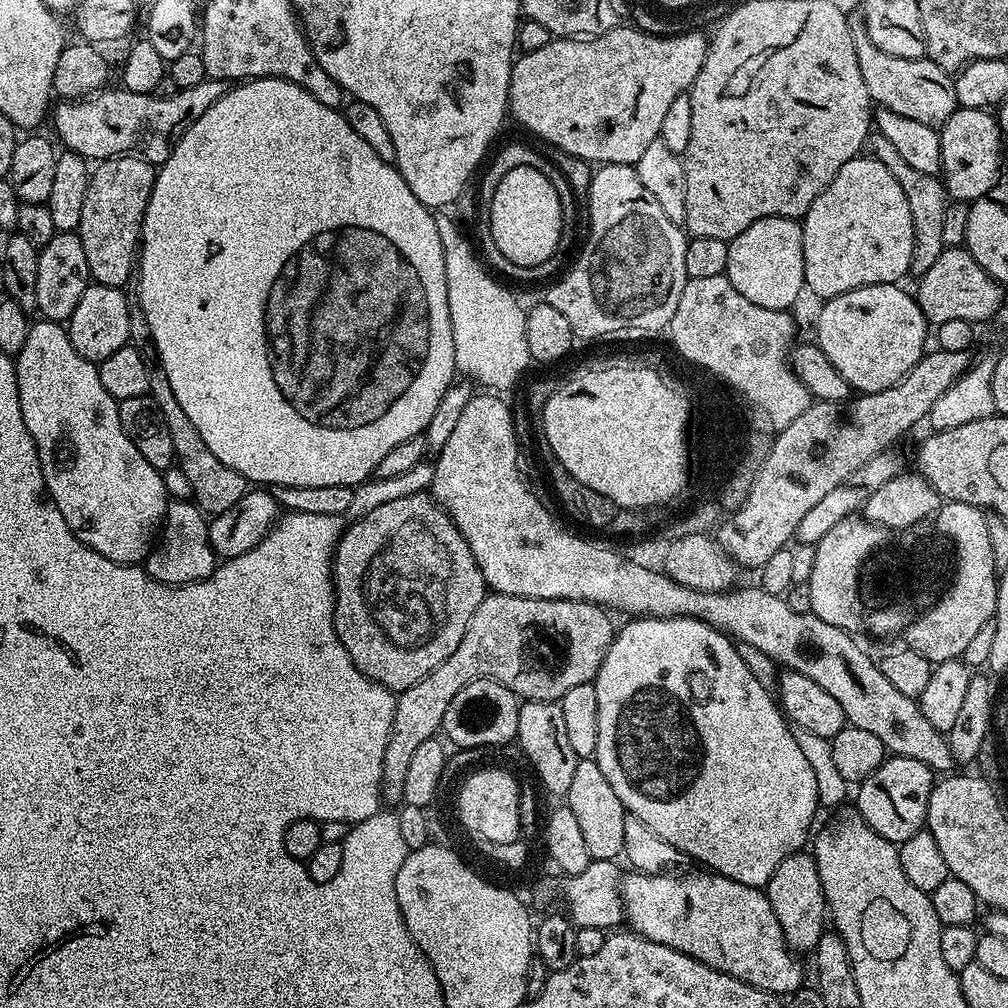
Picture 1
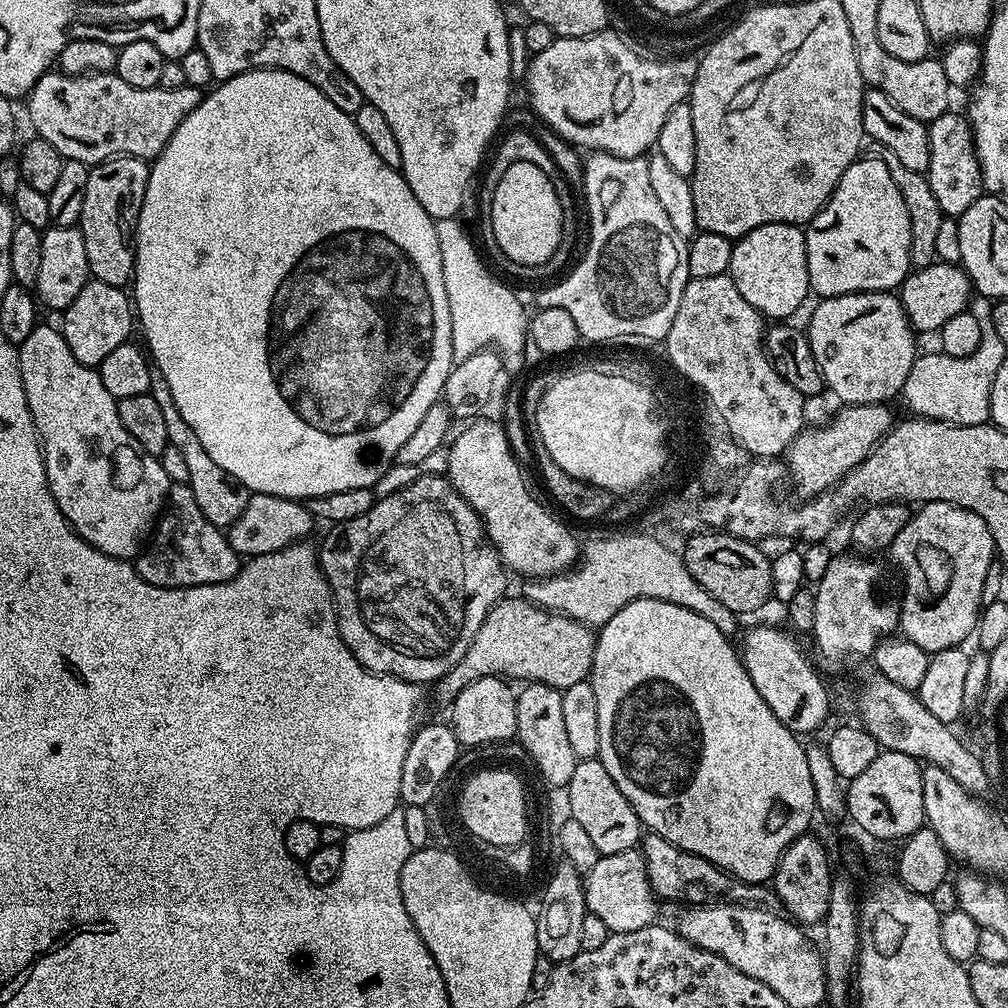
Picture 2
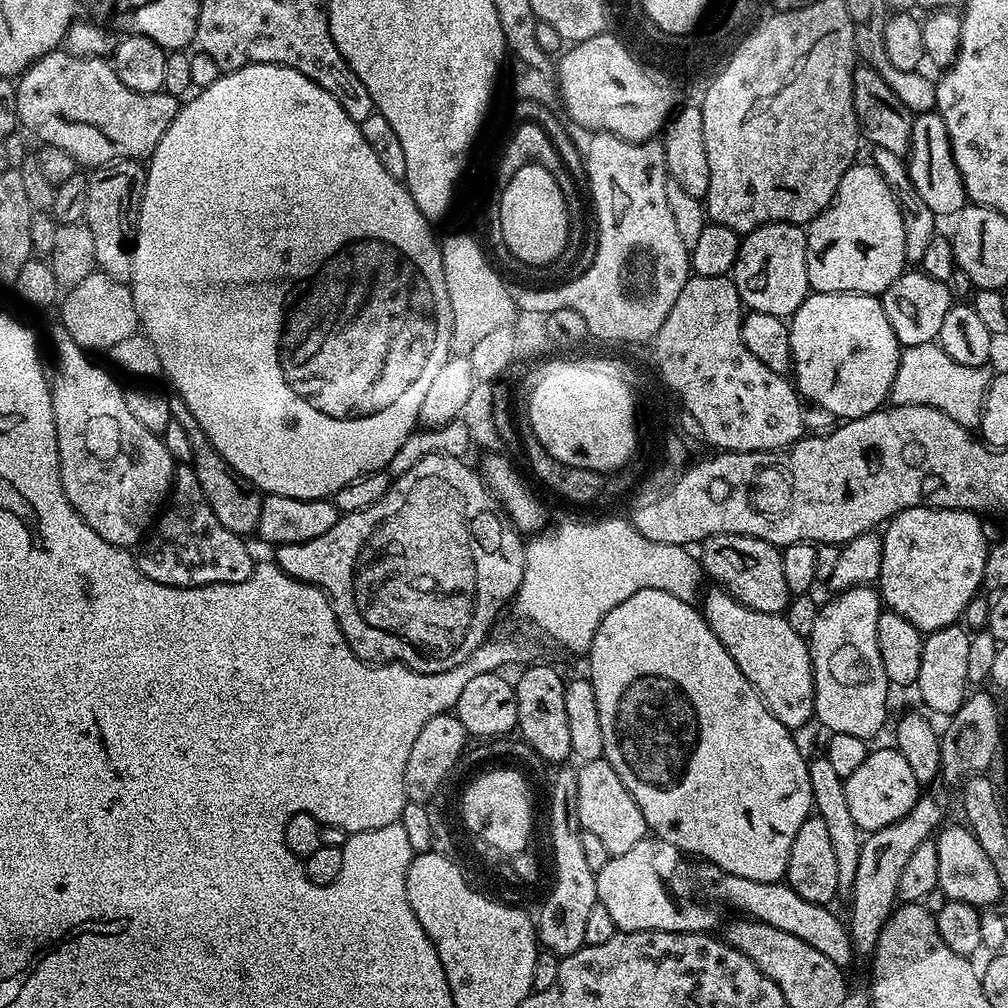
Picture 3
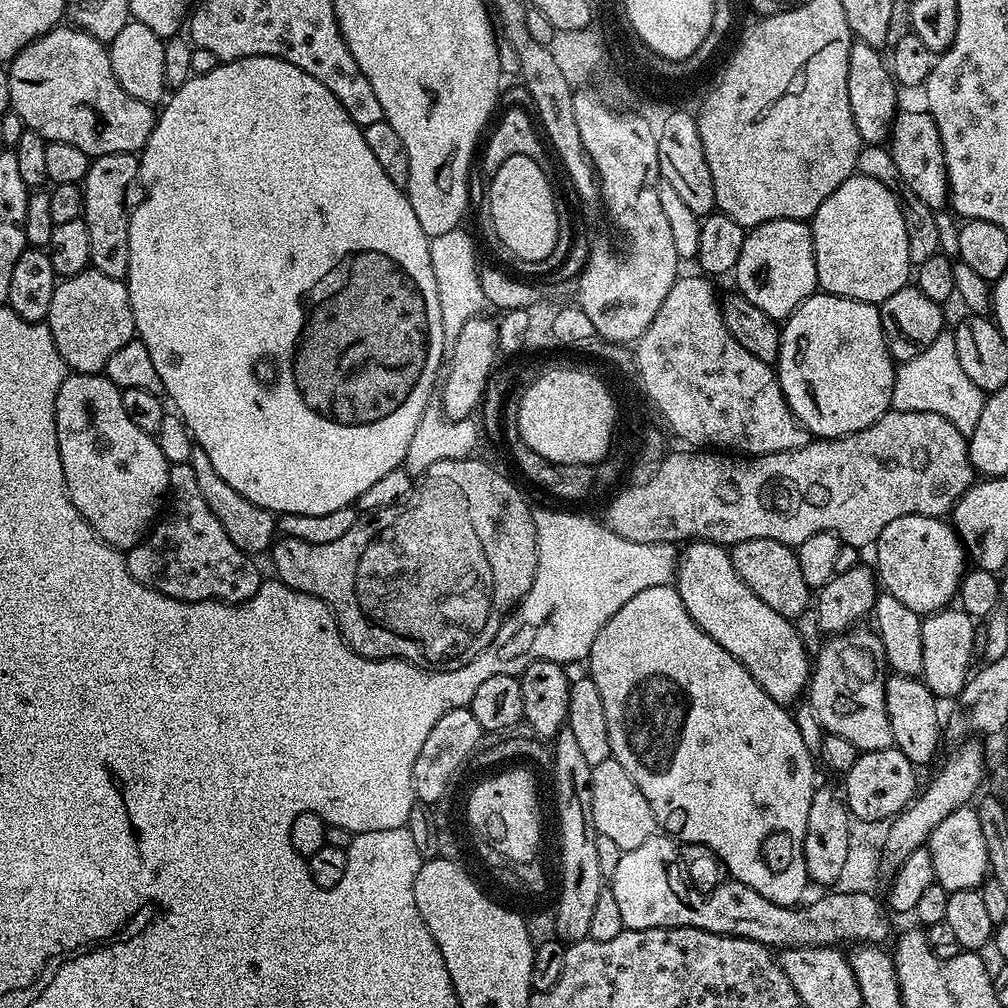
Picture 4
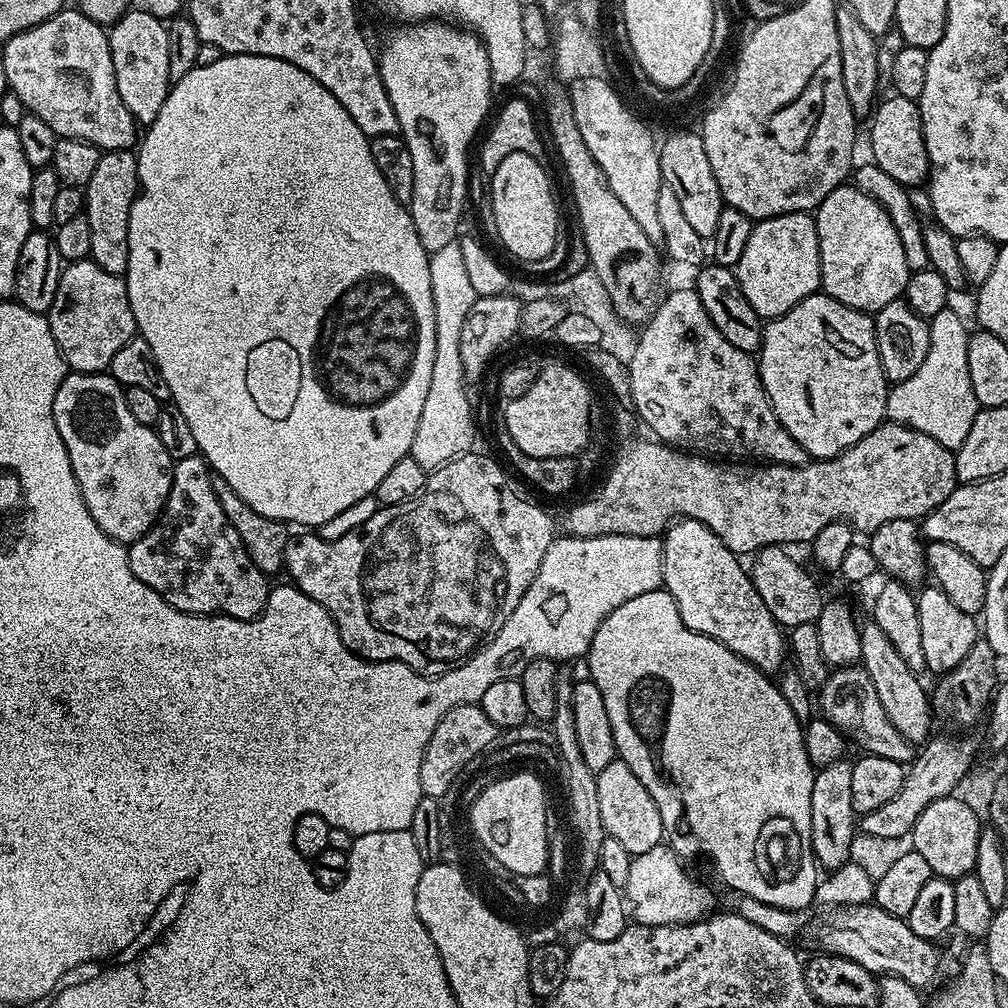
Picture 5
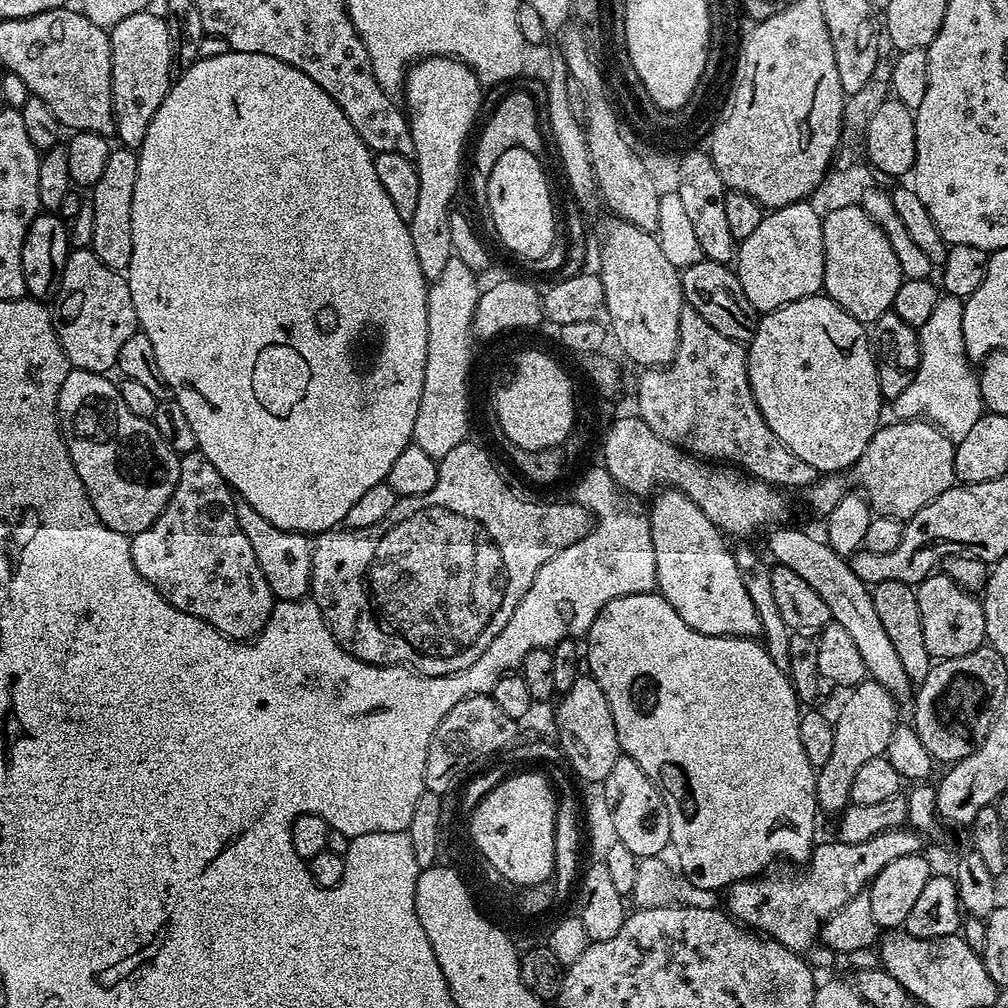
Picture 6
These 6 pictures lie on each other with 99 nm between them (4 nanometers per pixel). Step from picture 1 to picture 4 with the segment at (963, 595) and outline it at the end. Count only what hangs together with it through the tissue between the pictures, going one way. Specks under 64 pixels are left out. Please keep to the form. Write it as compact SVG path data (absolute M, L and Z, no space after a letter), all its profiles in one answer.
M903 516L894 518L894 522L882 530L874 545L874 572L879 587L887 595L898 598L898 602L910 606L910 610L921 614L939 612L949 607L959 593L962 572L956 567L960 564L960 556L965 555L964 546L951 526L945 527L944 536L931 536L928 532L916 532L916 523L917 517Z

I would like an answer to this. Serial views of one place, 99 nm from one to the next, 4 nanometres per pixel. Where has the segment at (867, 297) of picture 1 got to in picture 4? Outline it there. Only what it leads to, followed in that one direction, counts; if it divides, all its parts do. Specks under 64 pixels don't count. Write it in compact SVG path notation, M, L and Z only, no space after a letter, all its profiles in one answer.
M817 291L783 321L774 371L790 410L813 437L838 440L880 421L892 408L896 370L875 304Z

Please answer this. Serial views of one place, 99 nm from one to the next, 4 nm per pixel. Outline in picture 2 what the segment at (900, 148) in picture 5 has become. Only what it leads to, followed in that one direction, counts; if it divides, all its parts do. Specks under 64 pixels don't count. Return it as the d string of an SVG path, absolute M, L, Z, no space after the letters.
M955 110L944 112L928 124L930 138L930 166L926 173L930 190L938 198L938 206L945 217L958 218L986 189L980 164L976 160L976 144L972 141L972 125L967 115L960 116Z

